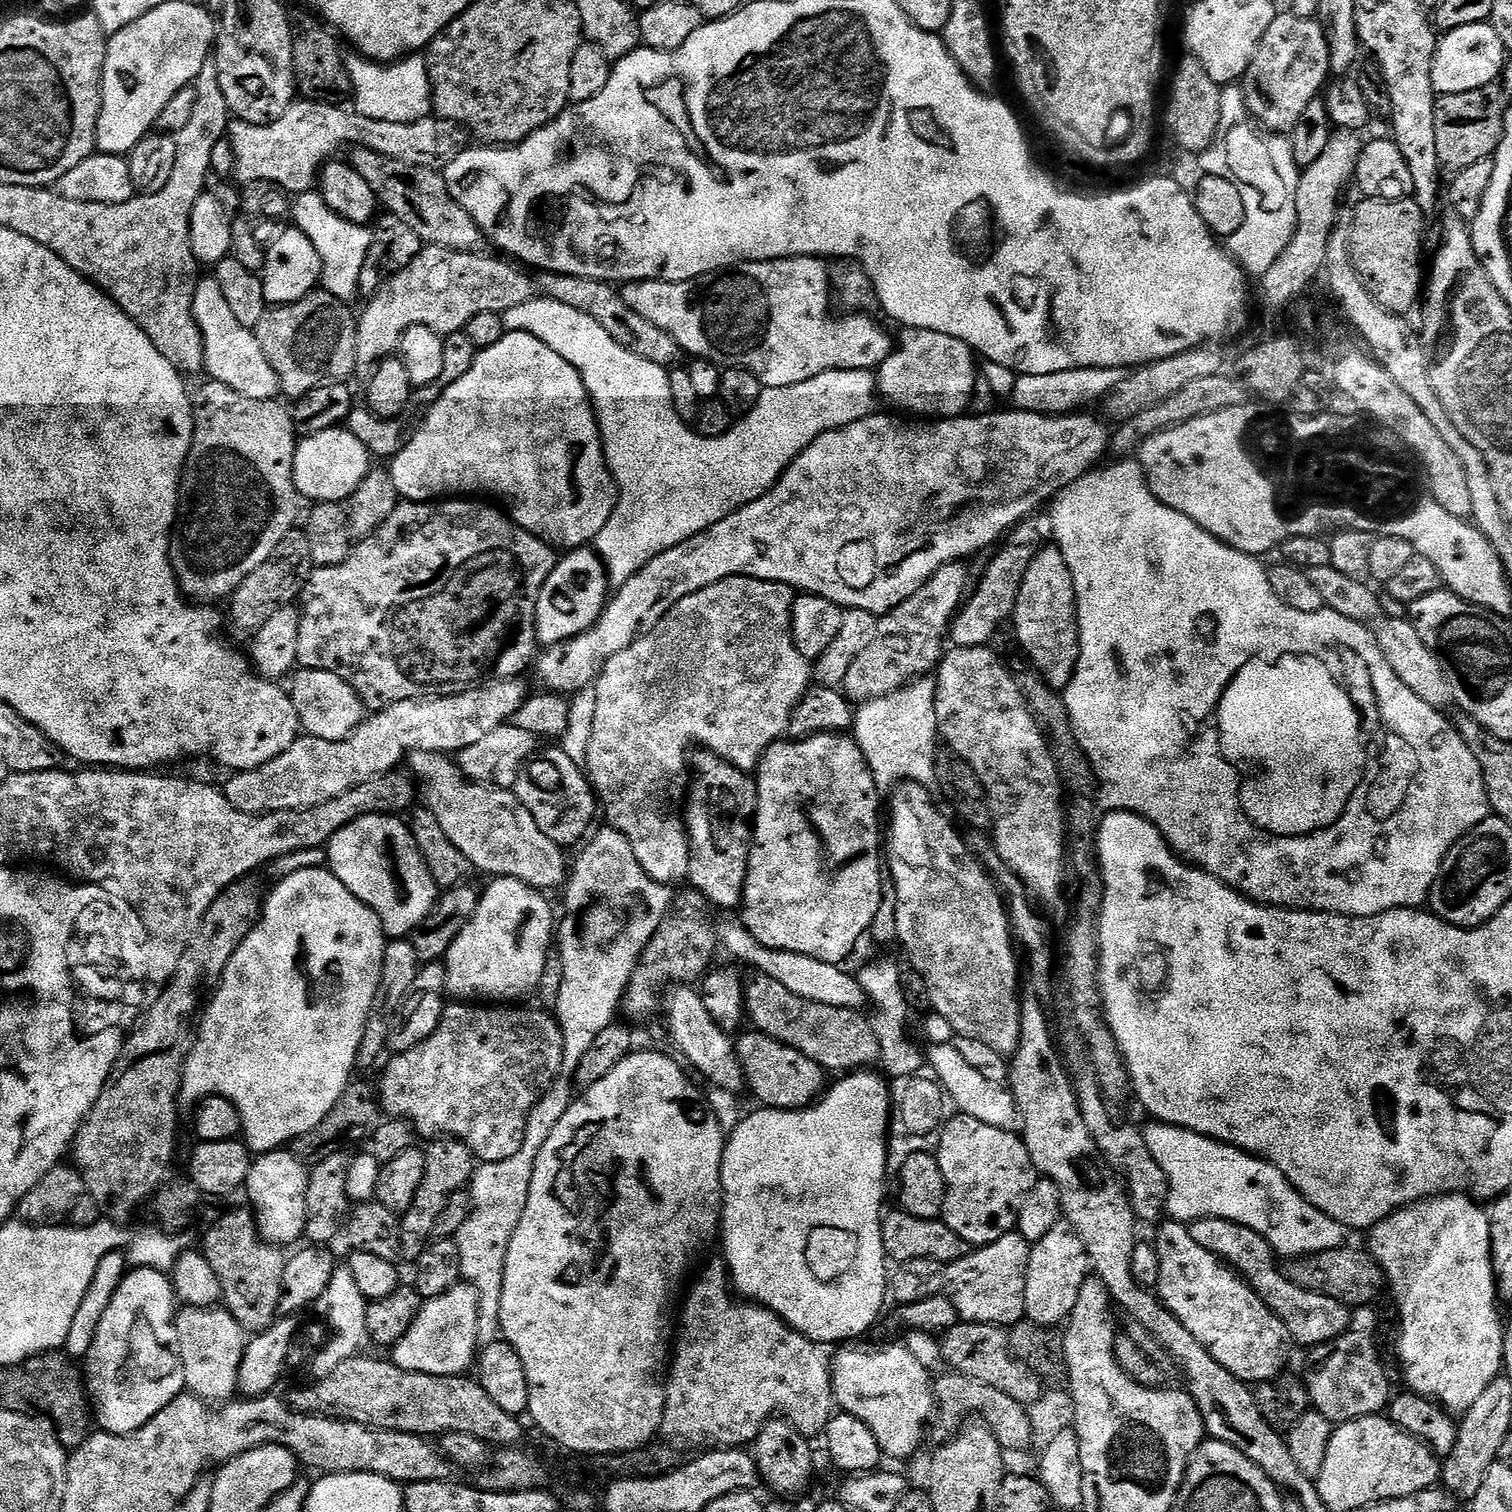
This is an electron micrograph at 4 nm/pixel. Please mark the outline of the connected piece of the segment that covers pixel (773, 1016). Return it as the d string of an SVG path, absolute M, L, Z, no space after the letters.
M759 974L753 977L753 980L749 984L747 982L744 988L743 998L747 1023L752 1023L749 1025L755 1031L798 1050L798 1054L806 1054L806 1058L810 1058L828 1074L832 1072L851 1074L857 1070L868 1070L879 1061L878 1039L875 1038L874 1031L871 1029L869 1017L863 1011L842 1006L822 1006L822 1002L810 1002L806 998L798 998L798 994L790 994L790 990L786 990L782 982L774 982L774 978Z

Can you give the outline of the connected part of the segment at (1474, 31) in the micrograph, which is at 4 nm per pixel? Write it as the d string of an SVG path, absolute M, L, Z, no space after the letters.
M1491 23L1458 26L1458 30L1450 30L1439 37L1430 70L1432 90L1440 96L1482 90L1482 86L1490 86L1501 79L1505 63L1502 38L1498 38Z

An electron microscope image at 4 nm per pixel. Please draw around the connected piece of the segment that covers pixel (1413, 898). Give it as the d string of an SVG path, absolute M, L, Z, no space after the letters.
M1124 458L1119 462L1121 464L1112 464L1104 469L1101 467L1099 470L1093 470L1088 475L1078 478L1078 482L1074 482L1069 488L1064 488L1050 504L1054 544L1059 548L1062 558L1066 560L1066 566L1072 575L1076 595L1076 625L1080 631L1078 666L1074 678L1067 688L1063 689L1062 695L1068 711L1068 721L1072 724L1074 738L1084 751L1095 783L1100 783L1099 807L1105 813L1133 812L1135 816L1145 816L1177 856L1200 868L1201 871L1208 872L1209 875L1221 880L1227 888L1233 888L1241 896L1248 897L1256 904L1268 904L1272 908L1291 908L1306 912L1332 912L1335 916L1377 916L1395 908L1420 908L1427 901L1428 891L1432 889L1432 883L1438 874L1440 864L1446 853L1454 846L1454 842L1458 842L1458 838L1462 838L1470 829L1478 826L1478 822L1487 820L1490 815L1488 791L1484 788L1484 775L1478 766L1478 758L1470 750L1470 746L1466 746L1457 725L1451 724L1444 717L1443 711L1431 708L1426 702L1422 702L1418 694L1410 690L1410 686L1401 682L1398 674L1390 670L1390 662L1386 662L1375 635L1365 625L1354 622L1350 618L1342 618L1342 614L1325 607L1319 608L1316 612L1303 612L1286 606L1274 594L1268 582L1268 572L1260 565L1261 561L1257 557L1248 556L1245 552L1239 552L1237 548L1231 548L1229 544L1222 543L1215 536L1203 532L1190 518L1186 518L1172 508L1167 508L1161 500L1157 500L1148 491L1148 481L1144 478L1144 470L1135 459Z

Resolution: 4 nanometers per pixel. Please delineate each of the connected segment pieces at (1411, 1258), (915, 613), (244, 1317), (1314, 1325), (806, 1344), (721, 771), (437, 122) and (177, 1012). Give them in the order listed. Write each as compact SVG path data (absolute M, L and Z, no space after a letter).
M1460 1194L1434 1196L1392 1212L1367 1233L1367 1251L1383 1270L1400 1311L1400 1360L1404 1363L1405 1385L1452 1414L1468 1412L1486 1386L1498 1379L1504 1366L1506 1324L1500 1321L1496 1309L1490 1222L1488 1212L1479 1207L1483 1208Z
M962 560L942 566L922 588L906 598L906 602L877 619L874 638L870 638L866 650L854 658L846 673L842 691L849 701L863 702L882 698L917 677L931 673L939 665L940 658L946 651L946 637L950 632L952 617L960 611L970 588L968 566Z
M251 1211L228 1212L203 1234L202 1251L210 1262L218 1282L222 1282L222 1304L244 1328L245 1333L265 1332L278 1320L278 1302L282 1294L285 1253L275 1244L267 1244L256 1231Z
M1204 1216L1201 1220L1193 1220L1188 1224L1190 1238L1198 1242L1210 1254L1214 1254L1219 1260L1223 1260L1229 1268L1235 1270L1242 1277L1249 1288L1253 1288L1262 1298L1262 1302L1274 1315L1288 1328L1289 1337L1300 1344L1315 1346L1328 1344L1336 1340L1348 1328L1350 1310L1345 1304L1338 1303L1334 1298L1319 1296L1313 1292L1307 1292L1292 1284L1286 1278L1280 1280L1260 1280L1260 1248L1262 1241L1260 1235L1238 1222L1223 1220L1217 1216Z
M723 1259L710 1261L701 1270L700 1277L694 1280L691 1281L692 1289L691 1284L687 1289L684 1305L678 1308L674 1347L664 1386L666 1406L660 1432L668 1435L669 1441L681 1440L700 1448L696 1450L740 1448L751 1445L767 1420L781 1416L804 1436L819 1437L834 1415L829 1349L789 1328L768 1308L737 1298L730 1287Z
M705 750L691 753L690 772L694 779L682 813L689 848L686 880L714 907L739 909L744 898L744 878L752 839L750 821L756 814L755 783L741 768Z
M301 99L288 107L282 118L269 124L233 123L230 140L232 136L232 160L236 163L237 185L266 182L288 194L308 194L317 183L320 169L339 153L336 152L339 148L365 148L382 154L386 160L440 170L466 144L463 128L432 114L422 120L414 120L377 118L352 112L347 112L344 106L336 102Z
M237 882L232 884L212 903L210 910L206 910L202 922L196 928L196 933L189 938L188 944L184 947L184 953L178 962L178 966L172 971L171 976L167 977L165 984L168 985L161 990L160 997L158 997L153 1004L151 1001L151 1003L141 1011L136 1023L132 1025L130 1031L127 1033L124 1041L124 1049L116 1059L116 1064L112 1068L112 1075L108 1077L108 1083L105 1084L102 1094L98 1098L98 1102L94 1102L90 1114L76 1131L76 1138L72 1141L70 1156L76 1159L76 1161L74 1161L74 1167L83 1177L85 1193L94 1198L94 1202L100 1207L101 1213L113 1222L125 1222L124 1220L130 1219L132 1211L134 1211L144 1199L145 1203L145 1201L155 1193L156 1189L159 1188L161 1184L165 1183L167 1176L164 1175L167 1174L168 1167L171 1166L172 1159L176 1156L176 1099L181 1099L182 1096L180 1078L184 1074L184 1061L187 1060L188 1053L192 1051L194 1033L198 1028L198 1013L205 1007L206 997L215 989L216 985L220 983L220 975L226 970L230 958L238 950L240 943L248 936L248 931L252 929L252 925L262 908L262 896L256 893L254 885L248 883L252 882Z

